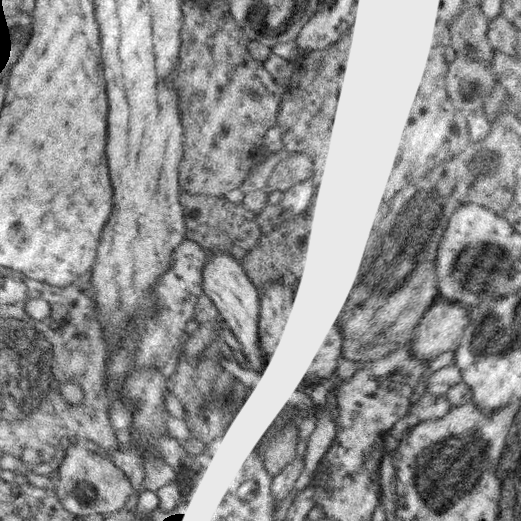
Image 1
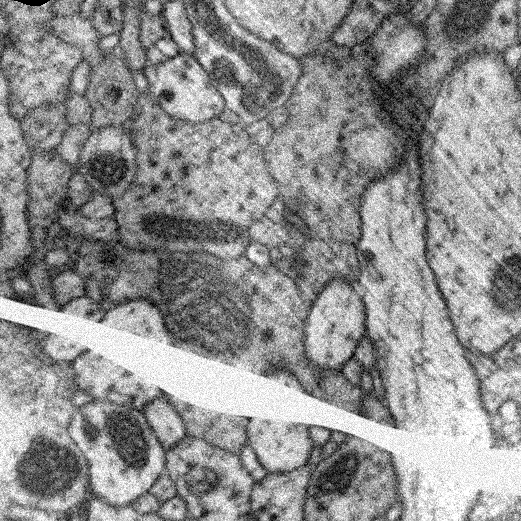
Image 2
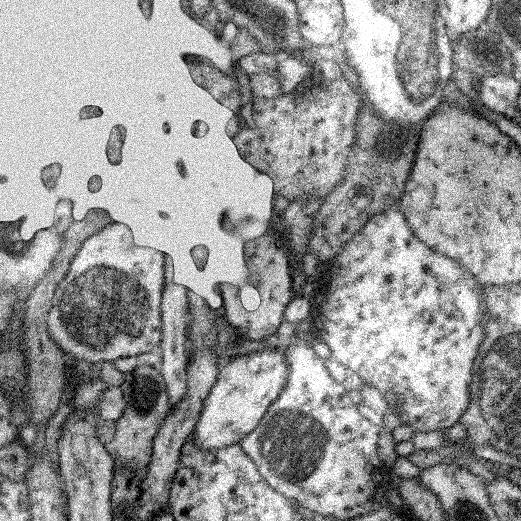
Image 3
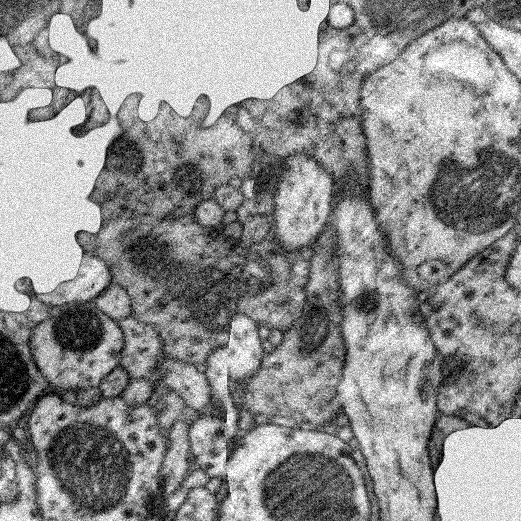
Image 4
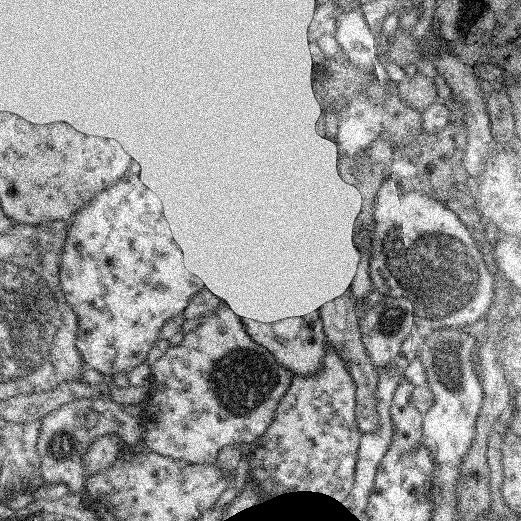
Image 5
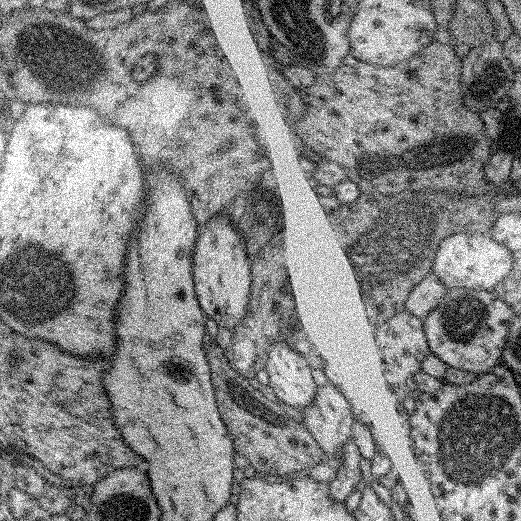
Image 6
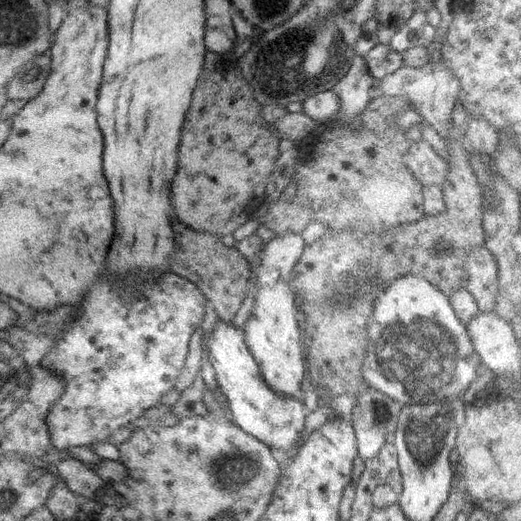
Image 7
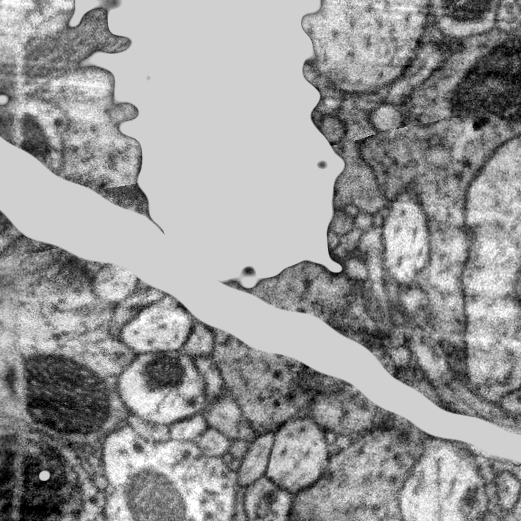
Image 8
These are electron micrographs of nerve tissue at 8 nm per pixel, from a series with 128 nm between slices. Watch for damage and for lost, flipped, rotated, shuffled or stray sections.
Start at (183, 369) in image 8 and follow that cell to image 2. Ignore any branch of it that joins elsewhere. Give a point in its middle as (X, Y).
(125, 453)

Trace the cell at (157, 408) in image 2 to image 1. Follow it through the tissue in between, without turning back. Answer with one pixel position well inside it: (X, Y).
(439, 327)

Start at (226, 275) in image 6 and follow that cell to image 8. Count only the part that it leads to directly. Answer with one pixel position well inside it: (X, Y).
(405, 228)

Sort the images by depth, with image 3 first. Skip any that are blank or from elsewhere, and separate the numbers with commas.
3, 5, 7, 1, 2, 6, 4, 8

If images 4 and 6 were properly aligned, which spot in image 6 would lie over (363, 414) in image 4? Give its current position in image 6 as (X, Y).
(221, 465)

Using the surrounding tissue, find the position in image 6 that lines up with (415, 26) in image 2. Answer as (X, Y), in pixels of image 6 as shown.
(99, 25)

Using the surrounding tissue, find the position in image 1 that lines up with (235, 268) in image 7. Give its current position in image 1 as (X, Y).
(241, 225)

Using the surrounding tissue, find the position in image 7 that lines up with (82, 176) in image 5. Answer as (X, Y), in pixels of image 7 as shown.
(65, 244)

